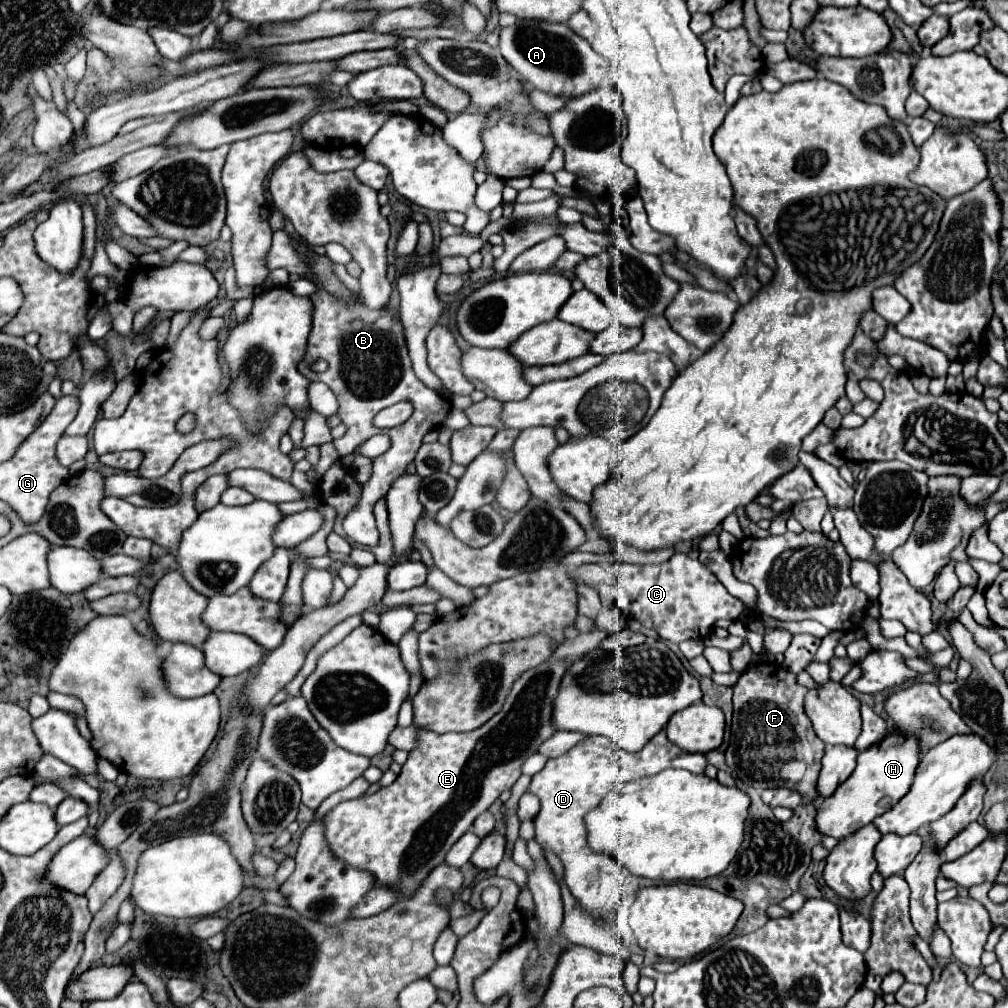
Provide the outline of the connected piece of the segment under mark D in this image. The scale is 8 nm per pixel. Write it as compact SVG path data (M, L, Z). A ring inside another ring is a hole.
M660 731L656 737L652 737L638 753L628 753L606 737L586 737L562 757L548 759L546 767L532 777L528 791L534 793L542 803L542 809L534 819L536 841L550 847L560 857L572 897L594 921L604 919L620 901L626 871L612 857L594 853L588 847L584 815L594 809L616 785L652 777L670 767L704 773L706 759L702 753L688 753L676 747L672 741L668 741L666 731Z

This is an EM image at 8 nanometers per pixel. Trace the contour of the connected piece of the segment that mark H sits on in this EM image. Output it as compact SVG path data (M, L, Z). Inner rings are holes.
M892 731L880 741L858 755L858 765L854 773L834 791L832 797L824 799L818 805L818 829L822 835L830 835L834 839L848 837L872 823L878 815L892 809L912 787L916 767L920 763L920 743L916 737L904 737L900 731Z

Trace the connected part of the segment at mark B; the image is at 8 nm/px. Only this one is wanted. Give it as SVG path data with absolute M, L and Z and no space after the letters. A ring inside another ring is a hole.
M318 287L318 293L312 295L312 303L314 303L314 325L308 337L308 353L304 361L298 365L298 371L310 381L326 383L338 397L340 403L338 415L342 423L348 427L348 431L344 437L334 441L336 449L352 453L360 443L368 441L372 435L378 433L388 435L392 441L386 453L372 459L372 475L362 485L360 505L344 519L344 531L350 539L354 539L360 545L376 545L378 529L372 515L374 503L386 497L396 477L406 473L408 463L414 461L414 455L422 445L422 437L444 423L452 405L446 403L442 395L428 389L414 375L412 361L408 357L406 341L402 335L402 325L392 319L390 307L380 311L366 309L362 297L356 297L356 301L342 305L332 295L324 293L322 287ZM316 359L328 361L328 369L324 373L312 373L312 361ZM400 401L410 401L414 405L414 413L406 421L406 427L394 427L390 431L376 429L372 425L374 415L380 409Z

